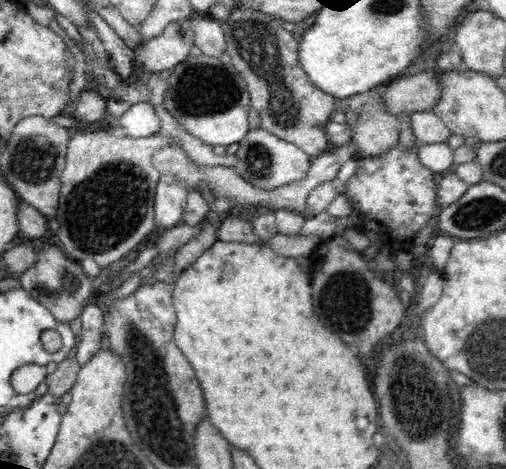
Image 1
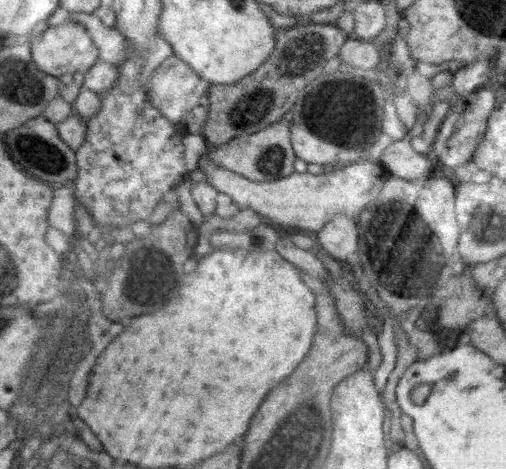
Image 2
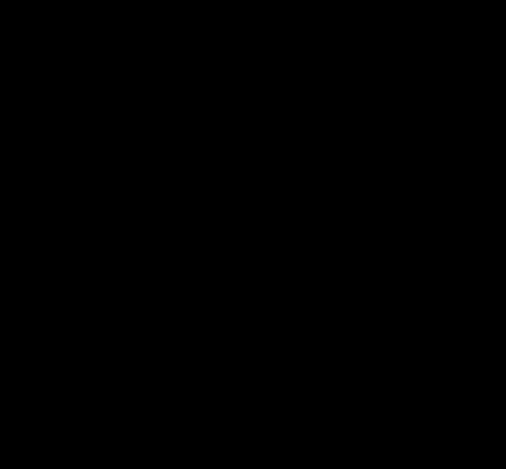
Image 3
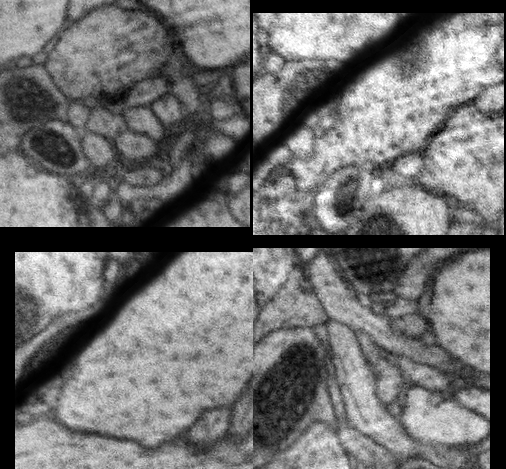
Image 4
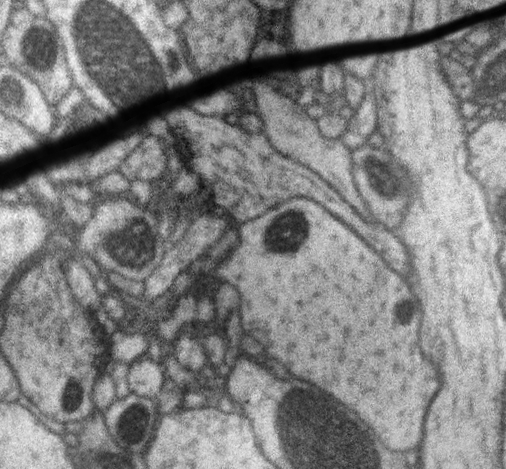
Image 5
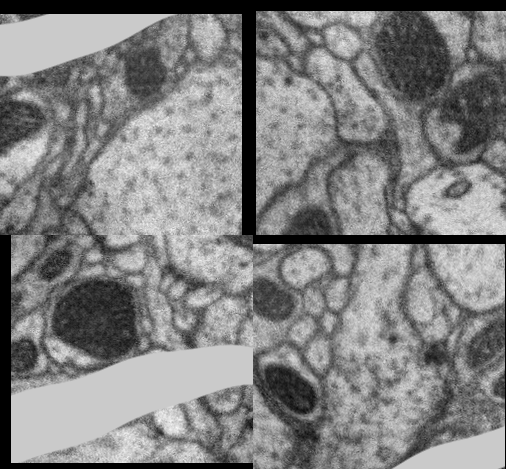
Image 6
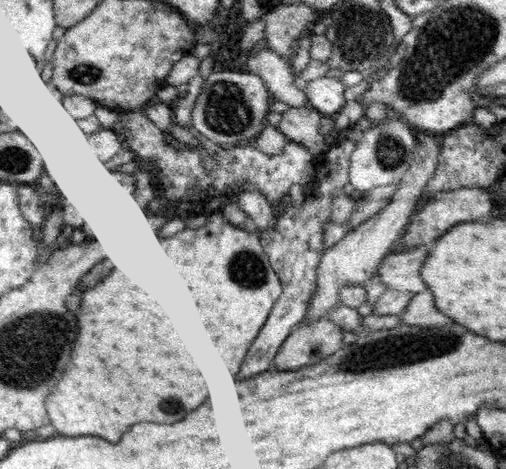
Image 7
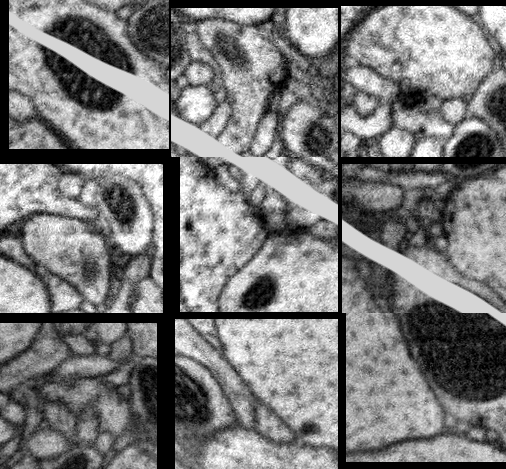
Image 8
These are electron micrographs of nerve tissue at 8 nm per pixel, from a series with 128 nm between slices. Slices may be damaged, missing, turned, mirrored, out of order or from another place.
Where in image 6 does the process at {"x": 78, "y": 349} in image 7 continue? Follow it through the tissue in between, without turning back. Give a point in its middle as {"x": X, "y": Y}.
{"x": 172, "y": 189}

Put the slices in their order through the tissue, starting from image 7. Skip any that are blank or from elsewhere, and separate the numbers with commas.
7, 5, 8, 4, 1, 2, 6

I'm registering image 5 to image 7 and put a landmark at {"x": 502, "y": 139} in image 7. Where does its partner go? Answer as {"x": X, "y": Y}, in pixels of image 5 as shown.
{"x": 206, "y": 10}

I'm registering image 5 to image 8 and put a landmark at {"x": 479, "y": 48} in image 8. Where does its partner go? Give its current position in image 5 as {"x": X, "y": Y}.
{"x": 46, "y": 404}

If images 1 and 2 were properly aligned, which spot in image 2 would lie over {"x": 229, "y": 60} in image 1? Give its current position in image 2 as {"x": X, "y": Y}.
{"x": 323, "y": 73}

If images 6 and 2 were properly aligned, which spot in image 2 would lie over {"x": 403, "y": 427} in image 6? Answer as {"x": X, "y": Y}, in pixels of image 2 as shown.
{"x": 154, "y": 196}

